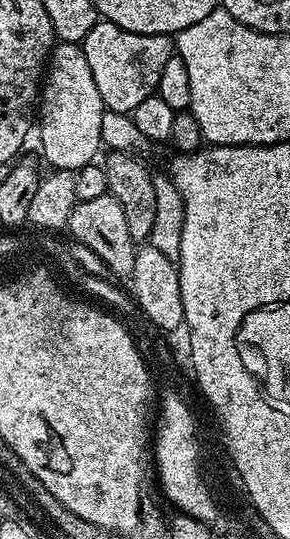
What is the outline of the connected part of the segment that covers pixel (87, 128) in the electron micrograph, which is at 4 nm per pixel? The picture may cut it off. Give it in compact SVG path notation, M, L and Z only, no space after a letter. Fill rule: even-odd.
M57 42L46 64L38 109L40 145L51 168L77 171L97 158L96 153L101 152L103 146L101 131L105 110L83 46Z

